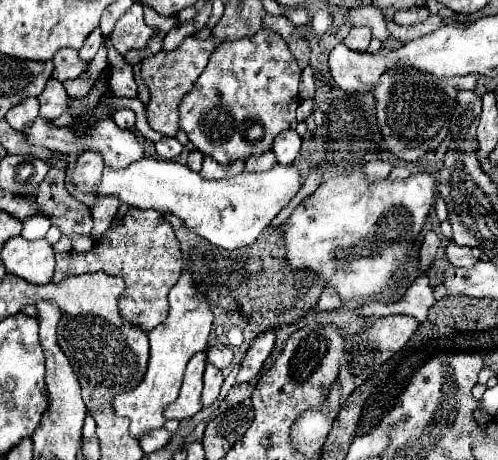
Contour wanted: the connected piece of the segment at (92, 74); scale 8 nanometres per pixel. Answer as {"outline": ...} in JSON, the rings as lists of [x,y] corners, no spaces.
{"outline":[[[93,58],[89,70],[87,70],[81,78],[75,78],[75,80],[67,80],[67,82],[63,82],[67,94],[69,94],[71,98],[85,98],[85,96],[89,94],[89,90],[93,88],[93,84],[95,84],[99,72],[103,70],[103,66],[105,66],[105,64],[99,62],[99,58]]]}

